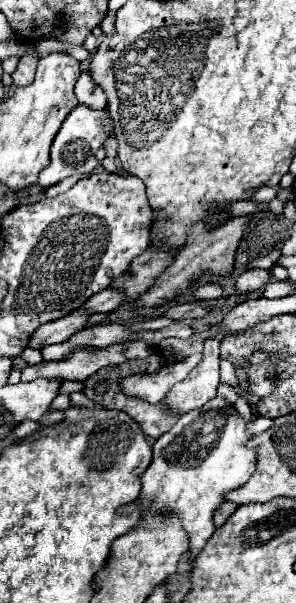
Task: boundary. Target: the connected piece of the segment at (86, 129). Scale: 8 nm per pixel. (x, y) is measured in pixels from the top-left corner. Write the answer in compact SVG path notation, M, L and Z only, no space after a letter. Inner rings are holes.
M84 104L76 106L76 110L72 110L72 114L68 114L60 132L54 138L52 152L50 152L50 166L40 172L38 184L42 188L48 188L48 186L58 184L60 180L64 180L68 176L92 174L92 170L98 166L96 152L104 146L110 132L112 132L112 118L110 118L108 110L94 110L94 108L84 106Z

